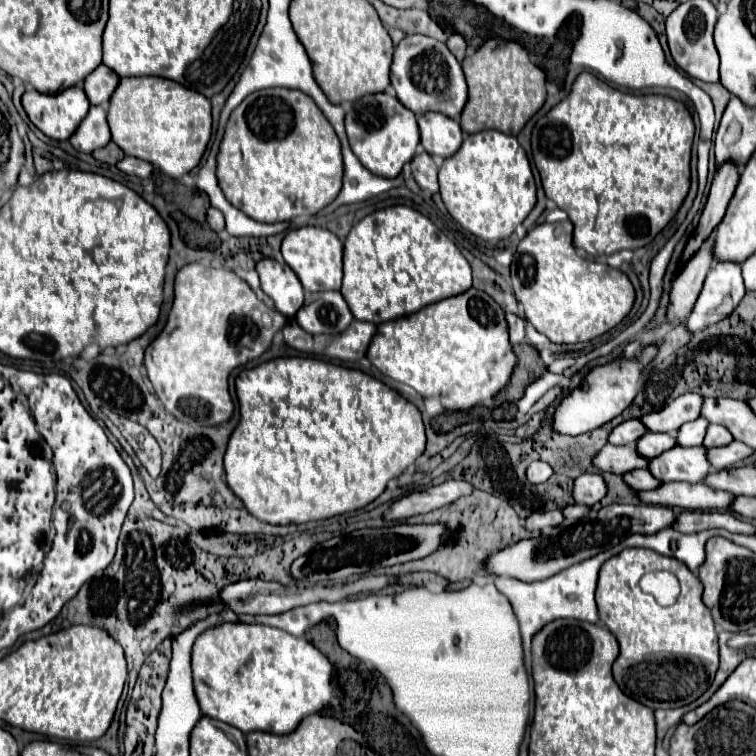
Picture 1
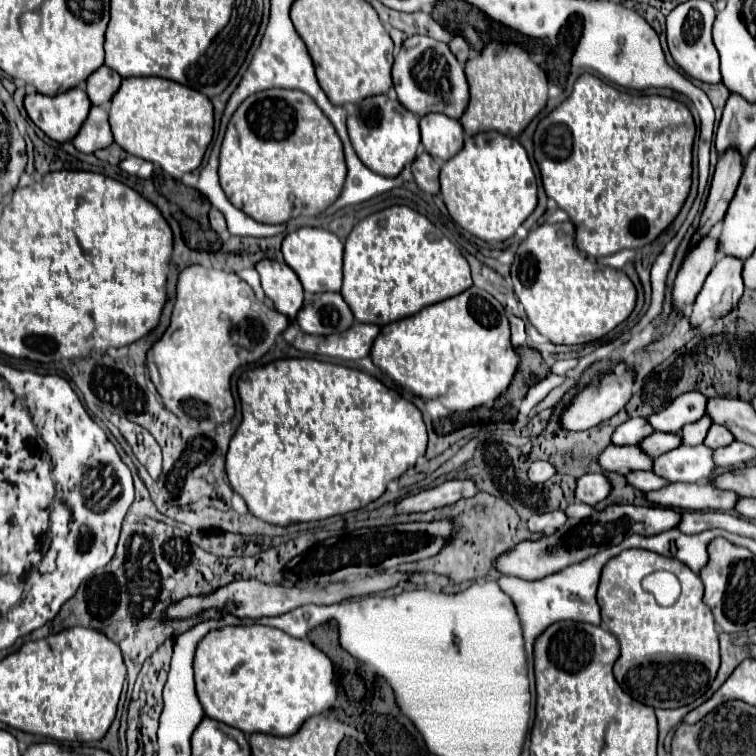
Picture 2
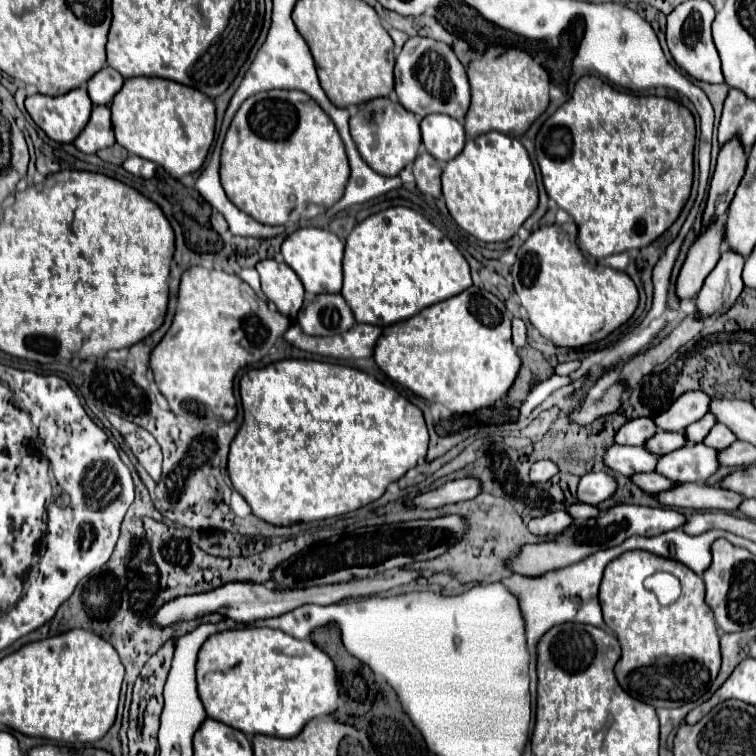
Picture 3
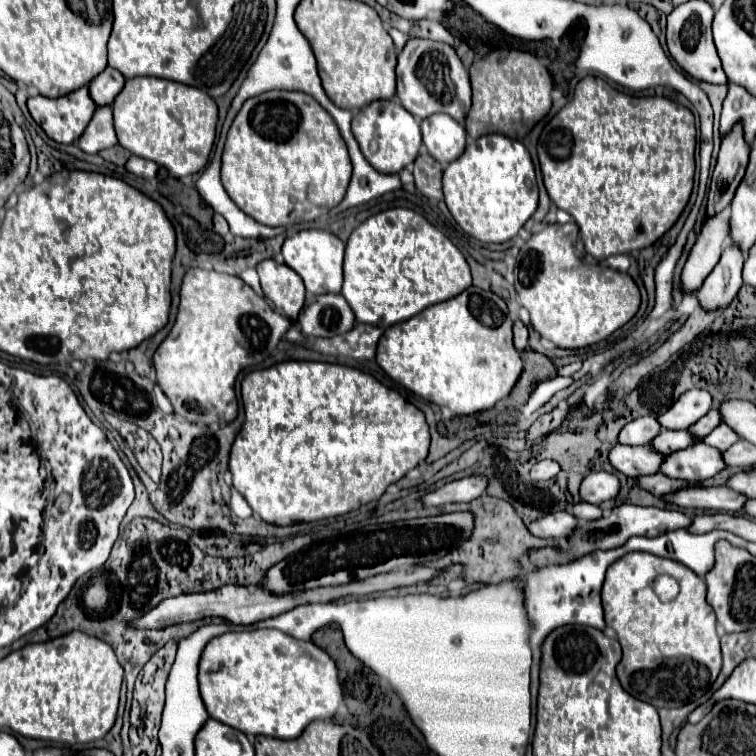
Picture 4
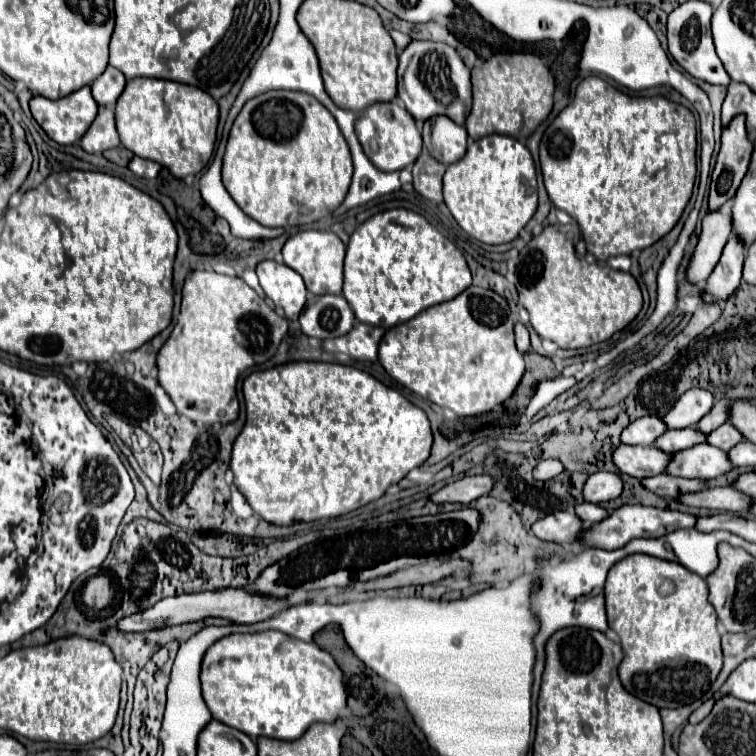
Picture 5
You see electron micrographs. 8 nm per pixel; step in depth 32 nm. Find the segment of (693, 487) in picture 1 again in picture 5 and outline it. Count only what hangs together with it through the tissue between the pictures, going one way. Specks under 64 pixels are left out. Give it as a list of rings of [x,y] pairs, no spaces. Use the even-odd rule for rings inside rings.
[[[722,486],[722,488],[704,488],[700,492],[686,492],[676,498],[676,502],[684,506],[694,506],[694,508],[708,508],[708,510],[718,510],[718,512],[746,512],[752,498],[734,490],[732,486]]]

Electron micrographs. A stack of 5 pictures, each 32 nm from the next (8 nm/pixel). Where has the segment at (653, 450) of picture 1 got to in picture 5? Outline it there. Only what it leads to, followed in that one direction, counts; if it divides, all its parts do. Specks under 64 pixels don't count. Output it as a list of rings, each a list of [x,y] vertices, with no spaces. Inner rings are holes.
[[[682,428],[682,430],[666,430],[660,438],[656,438],[656,448],[666,452],[666,454],[674,454],[680,452],[684,448],[696,446],[700,442],[706,442],[706,436],[700,432],[694,432],[694,428]]]

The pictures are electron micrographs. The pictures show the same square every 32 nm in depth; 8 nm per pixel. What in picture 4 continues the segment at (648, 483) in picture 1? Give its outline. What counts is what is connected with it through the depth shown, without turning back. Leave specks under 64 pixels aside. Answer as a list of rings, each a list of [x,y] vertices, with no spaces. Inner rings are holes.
[[[660,472],[650,474],[650,476],[638,476],[636,482],[638,482],[640,488],[652,492],[654,496],[664,496],[668,492],[674,492],[674,490],[684,488],[684,486],[690,484],[690,482],[684,482],[684,480],[672,480],[672,478],[664,476],[664,474],[660,474]]]

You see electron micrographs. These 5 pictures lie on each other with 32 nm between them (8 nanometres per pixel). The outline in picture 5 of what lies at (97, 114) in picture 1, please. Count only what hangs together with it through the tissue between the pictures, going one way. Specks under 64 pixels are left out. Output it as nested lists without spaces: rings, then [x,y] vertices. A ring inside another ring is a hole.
[[[100,106],[94,122],[90,124],[90,128],[80,140],[80,148],[90,154],[98,154],[116,146],[120,146],[120,138],[114,126],[114,108]]]

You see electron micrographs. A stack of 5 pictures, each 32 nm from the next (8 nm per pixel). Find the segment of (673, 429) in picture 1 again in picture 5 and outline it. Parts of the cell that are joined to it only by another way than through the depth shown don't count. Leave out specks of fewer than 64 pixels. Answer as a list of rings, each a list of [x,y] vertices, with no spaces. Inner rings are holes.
[[[688,390],[680,396],[680,400],[674,404],[674,408],[662,416],[662,422],[668,428],[688,428],[696,426],[698,420],[708,414],[712,408],[714,398],[708,390]]]

